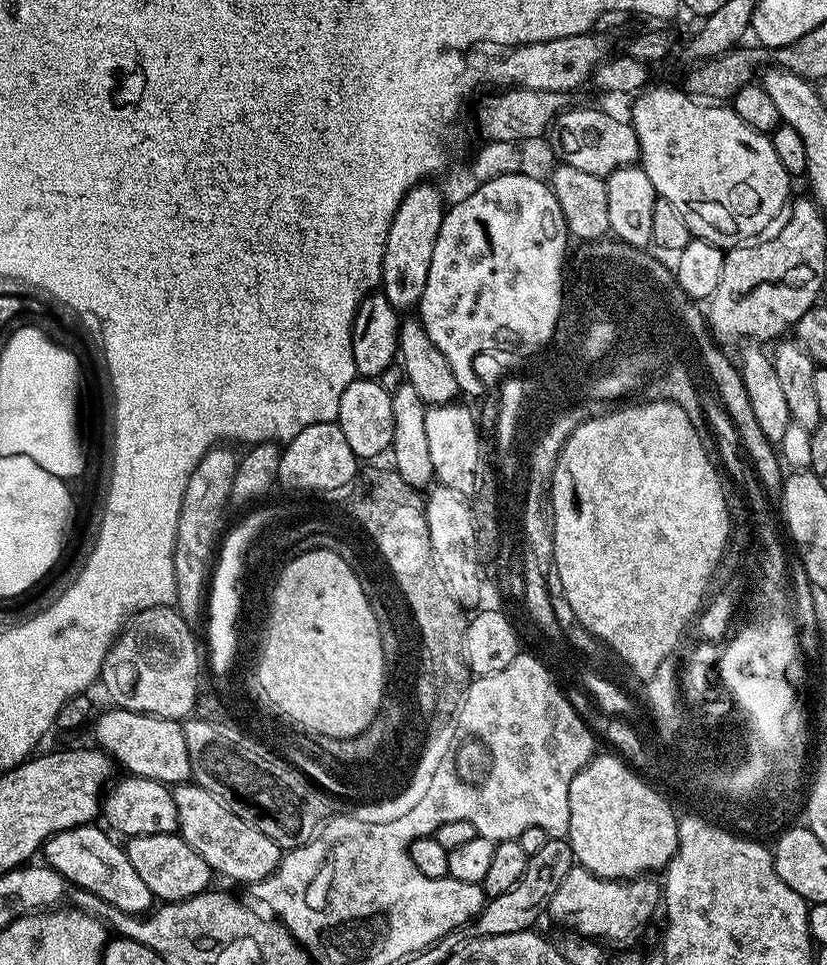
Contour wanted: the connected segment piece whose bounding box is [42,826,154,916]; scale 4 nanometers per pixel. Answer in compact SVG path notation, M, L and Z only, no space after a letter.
M96 827L71 828L51 836L42 849L42 856L48 859L45 860L47 867L63 877L69 885L77 884L78 887L101 896L109 904L109 909L124 912L128 916L151 913L154 908L154 897L150 886L146 886L146 882L138 878L138 872L134 870L127 851L121 845L119 848L103 827Z

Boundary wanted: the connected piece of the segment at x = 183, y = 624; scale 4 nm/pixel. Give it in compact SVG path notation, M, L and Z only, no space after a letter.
M165 606L162 608L147 608L141 612L137 612L127 624L124 625L119 636L116 637L116 643L112 645L112 648L108 652L108 656L104 659L104 669L100 671L100 680L106 691L112 695L111 703L118 708L124 708L128 712L141 712L144 716L160 716L164 720L174 720L177 722L183 721L185 718L193 715L196 707L196 696L200 684L200 654L202 658L202 650L196 646L196 636L192 633L193 625L189 621L185 620L180 615L179 611L175 607Z

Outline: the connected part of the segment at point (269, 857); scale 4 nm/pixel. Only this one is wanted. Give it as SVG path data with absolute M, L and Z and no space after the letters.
M194 782L177 784L172 788L172 797L178 810L178 835L212 867L217 877L229 876L240 884L256 886L276 871L282 855L280 845L250 822L238 818L238 814L226 810L210 790L202 790Z

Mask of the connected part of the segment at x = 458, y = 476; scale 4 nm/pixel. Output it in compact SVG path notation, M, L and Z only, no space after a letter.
M460 402L438 404L426 411L426 438L430 441L430 460L434 462L433 477L443 487L462 494L465 498L475 497L474 482L477 481L478 462L482 458L477 417Z

